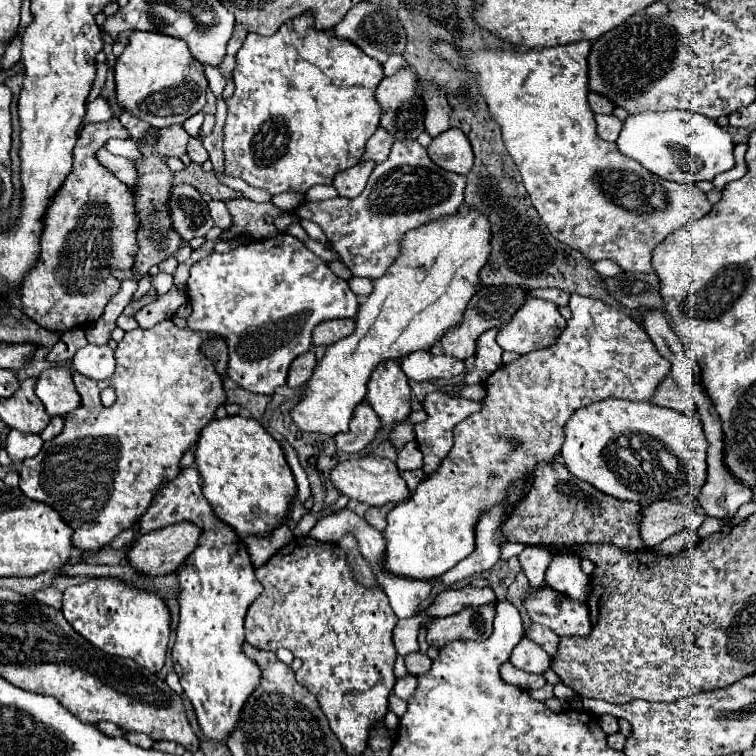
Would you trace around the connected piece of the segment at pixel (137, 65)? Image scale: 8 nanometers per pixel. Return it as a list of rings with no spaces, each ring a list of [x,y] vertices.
[[[132,32],[128,46],[116,58],[116,104],[156,128],[182,124],[206,106],[208,80],[204,66],[192,60],[182,40],[158,32]]]

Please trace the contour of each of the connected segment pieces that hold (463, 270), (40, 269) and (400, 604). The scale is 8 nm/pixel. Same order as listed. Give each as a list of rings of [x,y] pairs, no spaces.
[[[468,208],[464,214],[456,212],[452,216],[442,216],[432,220],[412,232],[408,232],[400,242],[400,254],[392,268],[386,270],[382,278],[372,284],[372,294],[360,304],[356,316],[356,332],[326,348],[324,358],[316,364],[312,378],[306,382],[300,402],[292,408],[292,420],[302,432],[314,432],[324,436],[336,436],[348,432],[348,424],[354,416],[356,406],[364,400],[366,384],[370,374],[378,364],[386,360],[402,360],[416,350],[432,348],[448,330],[454,330],[462,322],[462,314],[470,298],[476,294],[480,284],[480,270],[486,266],[492,254],[492,224],[488,216],[476,208]]]
[[[118,120],[88,124],[74,146],[74,164],[62,188],[56,192],[52,204],[44,216],[44,232],[42,232],[42,252],[36,268],[24,278],[20,288],[22,312],[52,332],[64,332],[72,328],[88,328],[92,326],[108,300],[118,292],[120,282],[112,278],[112,270],[130,270],[132,256],[136,254],[136,216],[134,216],[134,200],[132,190],[122,184],[110,170],[106,170],[96,160],[96,150],[106,144],[110,138],[128,138],[126,128]]]
[[[374,572],[382,590],[390,598],[390,606],[398,618],[416,616],[416,606],[428,598],[432,584],[420,584],[420,580],[396,580],[396,576],[384,576]]]

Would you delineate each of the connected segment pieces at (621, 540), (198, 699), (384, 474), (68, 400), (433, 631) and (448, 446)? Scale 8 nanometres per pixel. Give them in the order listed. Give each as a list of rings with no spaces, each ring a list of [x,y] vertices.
[[[552,460],[534,468],[530,492],[522,504],[516,504],[510,520],[504,522],[504,536],[528,546],[544,544],[554,552],[564,552],[588,542],[608,542],[624,550],[636,550],[644,548],[636,532],[636,516],[640,516],[636,502],[616,500],[572,476],[562,462]]]
[[[182,468],[180,474],[154,496],[154,508],[148,508],[138,520],[138,532],[148,534],[168,524],[192,522],[202,528],[194,552],[178,570],[178,606],[180,622],[172,648],[174,672],[180,678],[184,694],[190,698],[202,732],[212,740],[224,740],[236,726],[244,700],[260,682],[260,670],[242,652],[244,616],[248,606],[260,596],[262,586],[254,578],[246,544],[236,532],[220,522],[202,496],[200,474],[196,468]]]
[[[366,456],[366,458],[354,458],[354,460],[340,462],[330,472],[330,480],[348,498],[366,502],[370,506],[384,506],[384,504],[390,504],[390,502],[402,504],[402,502],[410,500],[410,496],[412,496],[404,478],[398,472],[398,466],[394,462],[390,462],[388,458],[380,458],[380,456]]]
[[[66,364],[42,370],[36,380],[34,392],[42,400],[50,416],[64,416],[80,404],[80,396],[76,394],[72,374]]]
[[[484,604],[476,608],[466,608],[458,614],[432,620],[428,630],[428,644],[442,648],[452,640],[486,640],[492,634],[492,620],[496,614],[496,604]]]
[[[432,392],[426,396],[424,400],[424,410],[428,414],[426,422],[416,424],[416,444],[424,456],[424,466],[422,472],[426,476],[430,476],[432,472],[436,472],[442,464],[442,460],[448,456],[448,452],[452,450],[452,440],[454,440],[454,426],[458,422],[462,422],[466,416],[482,410],[482,402],[474,402],[474,400],[466,400],[466,398],[450,398],[444,396],[440,392]]]

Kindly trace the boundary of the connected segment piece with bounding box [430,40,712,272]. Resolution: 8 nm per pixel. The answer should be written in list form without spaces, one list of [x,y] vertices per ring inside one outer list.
[[[432,40],[430,44],[432,54],[436,54],[440,60],[444,60],[446,64],[450,64],[454,70],[464,70],[470,72],[474,76],[474,82],[478,86],[478,92],[482,94],[484,102],[488,104],[490,116],[492,120],[502,128],[502,140],[506,150],[510,152],[510,156],[514,158],[524,186],[530,194],[530,200],[534,204],[534,208],[538,210],[540,218],[544,220],[544,224],[548,226],[550,234],[568,244],[570,248],[578,250],[584,258],[596,262],[596,260],[612,260],[616,262],[624,272],[652,272],[650,266],[650,258],[652,258],[652,248],[656,244],[660,244],[668,234],[672,234],[674,230],[686,226],[688,222],[700,220],[702,216],[706,216],[712,210],[712,204],[708,202],[706,194],[700,192],[696,188],[696,184],[676,184],[676,182],[668,182],[668,180],[660,180],[658,176],[654,176],[652,172],[648,172],[646,168],[642,168],[638,162],[622,156],[616,148],[616,144],[604,144],[598,136],[596,136],[596,122],[594,122],[594,114],[588,106],[588,64],[586,64],[586,56],[590,52],[590,44],[568,44],[568,46],[554,46],[554,48],[542,48],[542,50],[462,50],[460,46],[456,46],[454,42],[442,42],[442,40]]]

